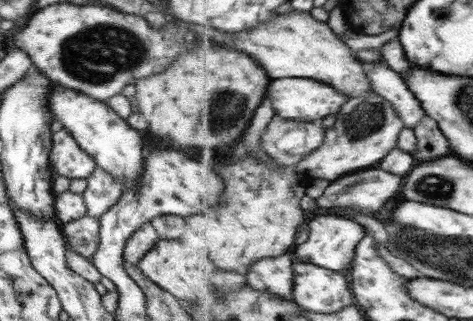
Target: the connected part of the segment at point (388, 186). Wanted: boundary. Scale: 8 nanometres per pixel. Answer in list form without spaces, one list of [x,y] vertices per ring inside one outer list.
[[[377,166],[375,170],[364,169],[363,172],[355,172],[333,182],[319,198],[319,206],[361,206],[369,210],[381,210],[387,204],[393,206],[391,202],[401,198],[403,178]]]

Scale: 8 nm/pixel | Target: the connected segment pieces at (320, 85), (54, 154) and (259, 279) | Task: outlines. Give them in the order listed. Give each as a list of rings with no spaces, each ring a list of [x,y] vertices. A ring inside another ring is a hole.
[[[310,78],[272,79],[268,88],[269,98],[275,115],[296,121],[319,122],[329,114],[337,115],[344,104],[350,99],[344,92],[333,85]]]
[[[63,128],[51,135],[50,139],[49,168],[53,176],[86,180],[96,167],[93,158],[85,154]]]
[[[289,256],[277,257],[265,257],[263,260],[258,260],[255,264],[252,264],[249,274],[246,278],[248,284],[255,290],[261,292],[270,292],[279,295],[281,298],[287,300],[294,300],[294,278],[293,265],[296,260],[291,260]]]

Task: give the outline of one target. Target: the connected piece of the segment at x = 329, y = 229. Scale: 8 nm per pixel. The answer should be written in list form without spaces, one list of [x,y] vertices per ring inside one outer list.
[[[319,216],[311,224],[311,238],[301,243],[293,253],[295,259],[306,263],[319,264],[331,270],[345,270],[352,268],[352,262],[356,259],[356,250],[360,242],[365,238],[363,224],[343,218],[343,216]]]

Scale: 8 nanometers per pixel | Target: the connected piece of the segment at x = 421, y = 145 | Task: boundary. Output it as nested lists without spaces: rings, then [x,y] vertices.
[[[427,115],[414,128],[417,137],[417,153],[413,154],[417,163],[439,160],[441,157],[452,155],[450,141],[439,128],[437,121]]]

